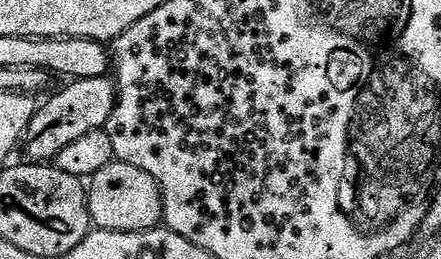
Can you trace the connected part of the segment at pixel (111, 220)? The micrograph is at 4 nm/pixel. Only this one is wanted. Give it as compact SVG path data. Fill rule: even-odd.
M119 162L110 163L102 170L98 170L98 174L90 177L87 189L88 213L97 229L106 232L145 232L161 223L164 207L158 182L154 182L154 178L150 178L150 174L146 174L146 170L138 170L138 166Z

